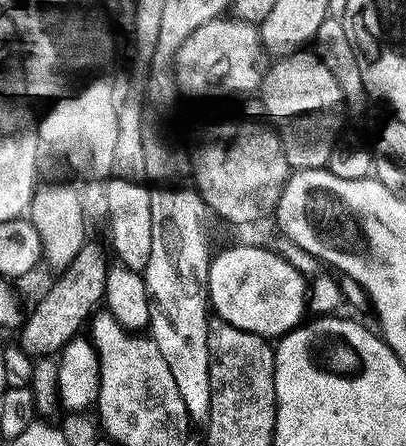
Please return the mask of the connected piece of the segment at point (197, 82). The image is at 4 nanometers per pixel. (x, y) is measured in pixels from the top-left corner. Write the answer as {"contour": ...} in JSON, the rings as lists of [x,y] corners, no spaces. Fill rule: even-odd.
{"contour":[[[221,17],[210,21],[210,25],[202,25],[202,29],[198,29],[174,56],[179,90],[192,99],[212,99],[210,101],[248,97],[259,92],[270,66],[259,26],[235,17]]]}

